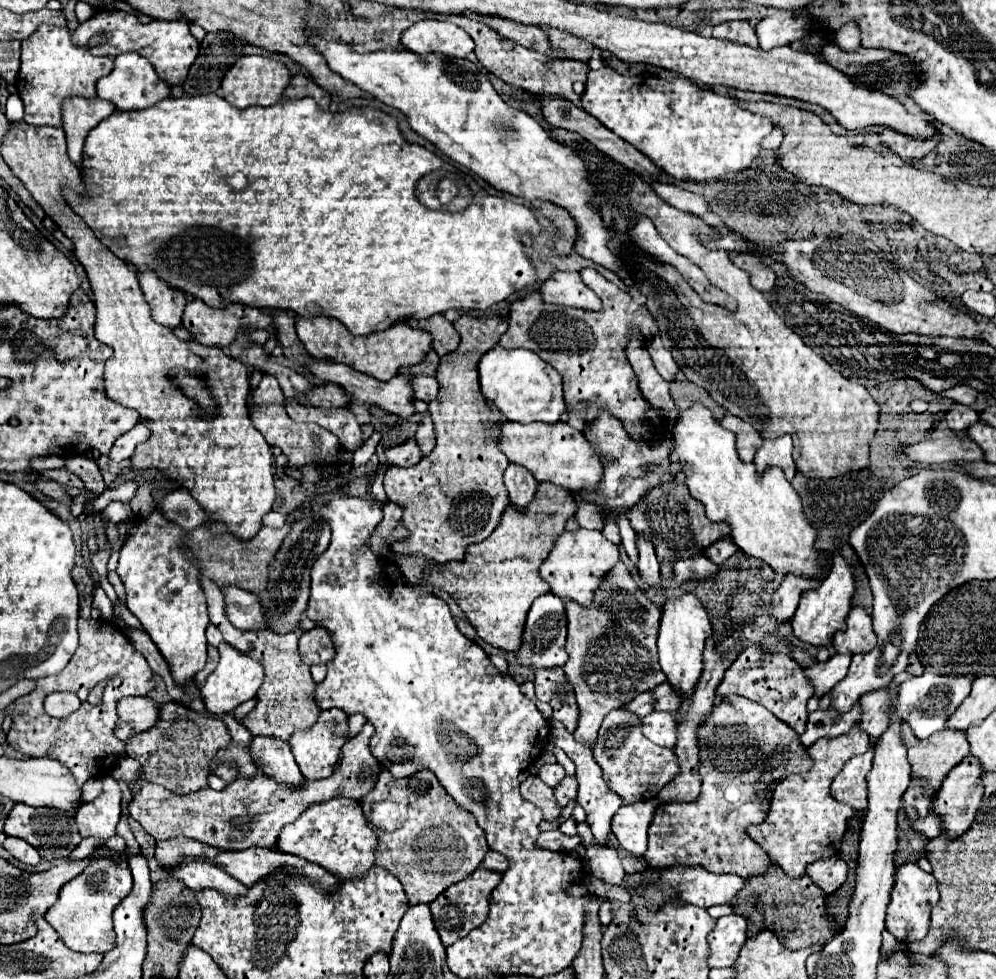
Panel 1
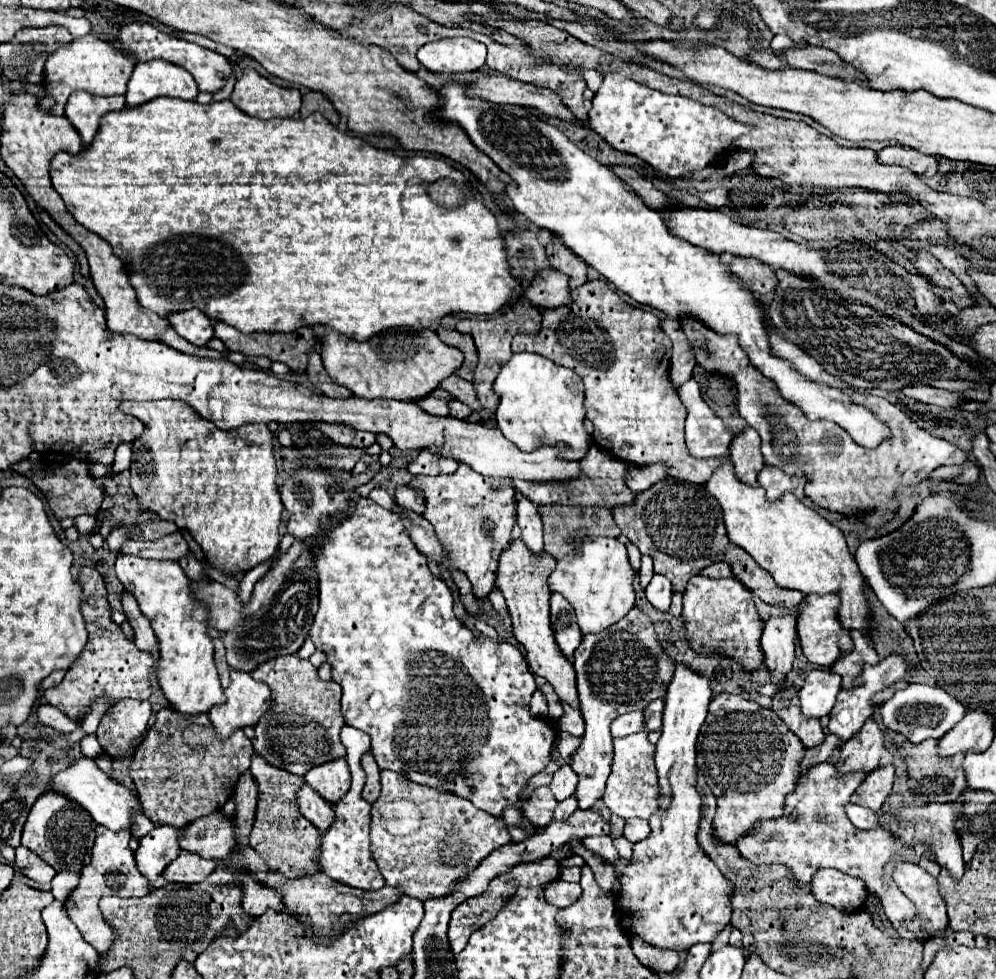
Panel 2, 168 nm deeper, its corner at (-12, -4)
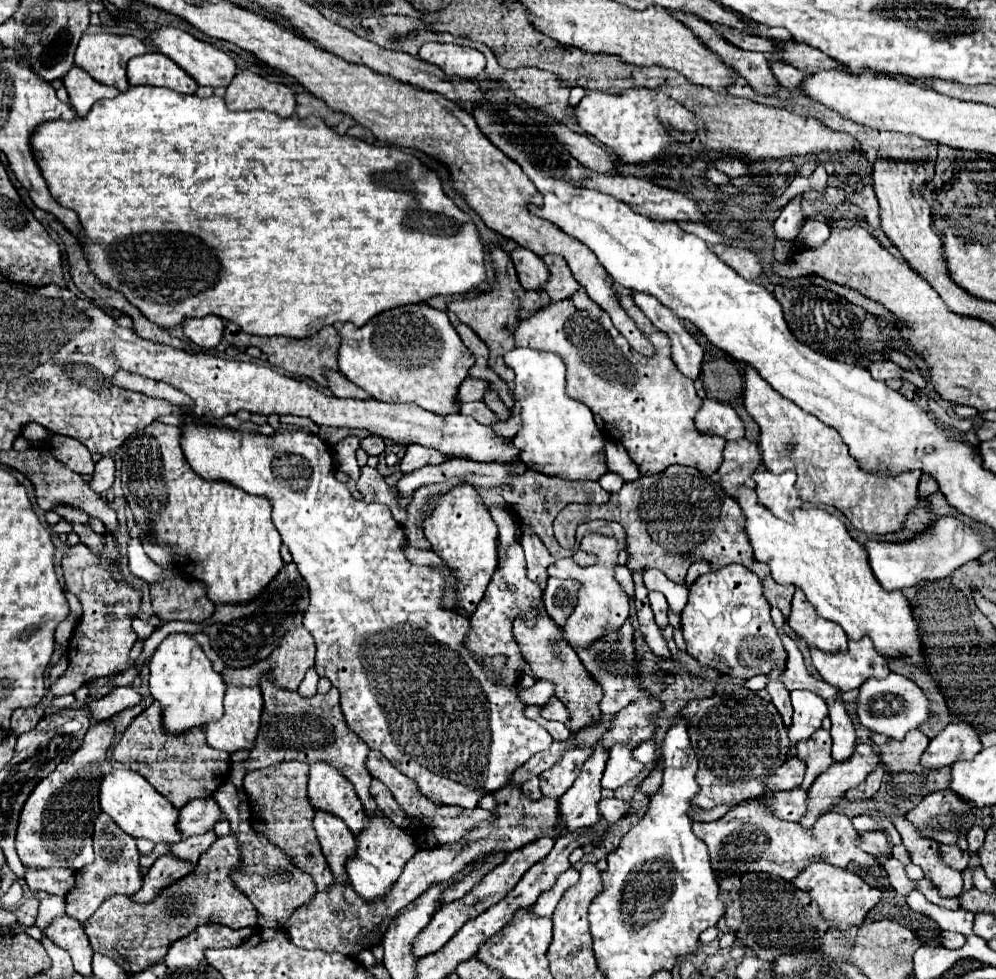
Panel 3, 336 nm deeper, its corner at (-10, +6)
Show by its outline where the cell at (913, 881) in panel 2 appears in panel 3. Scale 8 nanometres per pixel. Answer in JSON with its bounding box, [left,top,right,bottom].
[861,832,891,854]

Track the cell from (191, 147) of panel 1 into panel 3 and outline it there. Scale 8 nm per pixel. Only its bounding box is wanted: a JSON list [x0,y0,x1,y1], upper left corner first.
[31,86,487,338]

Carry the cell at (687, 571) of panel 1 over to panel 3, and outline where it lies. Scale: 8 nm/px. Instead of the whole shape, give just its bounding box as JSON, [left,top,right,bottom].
[681,564,787,678]

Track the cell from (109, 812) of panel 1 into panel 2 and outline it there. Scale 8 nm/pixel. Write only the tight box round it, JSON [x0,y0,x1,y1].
[65,826,151,952]

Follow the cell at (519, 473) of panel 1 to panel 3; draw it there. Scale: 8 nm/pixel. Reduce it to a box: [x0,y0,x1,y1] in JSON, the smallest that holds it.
[521,524,555,584]

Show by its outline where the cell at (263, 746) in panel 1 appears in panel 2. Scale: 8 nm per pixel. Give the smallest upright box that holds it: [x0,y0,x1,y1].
[299,784,335,832]

